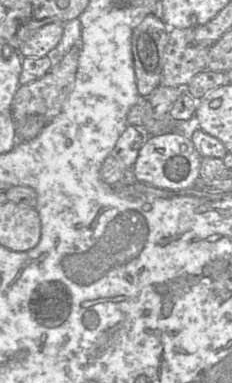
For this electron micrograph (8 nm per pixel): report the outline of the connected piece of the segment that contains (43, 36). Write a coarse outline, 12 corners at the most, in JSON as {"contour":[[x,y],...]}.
{"contour":[[65,23],[38,29],[20,45],[25,57],[45,57],[59,44]]}

